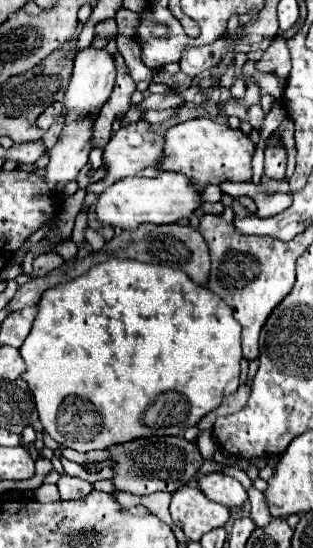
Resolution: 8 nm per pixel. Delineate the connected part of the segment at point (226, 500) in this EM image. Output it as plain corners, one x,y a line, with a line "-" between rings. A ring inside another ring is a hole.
223,473
203,475
197,481
197,485
205,493
205,497
225,507
239,507
247,499
247,491
243,489
243,485
237,479

